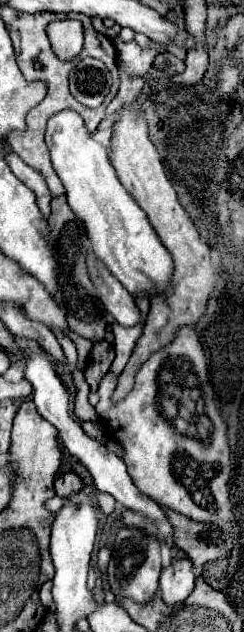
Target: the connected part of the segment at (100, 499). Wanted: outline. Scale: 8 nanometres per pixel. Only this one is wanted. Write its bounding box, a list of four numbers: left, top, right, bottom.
[95,490,115,514]

